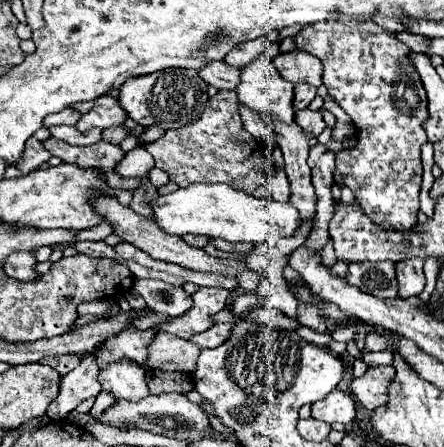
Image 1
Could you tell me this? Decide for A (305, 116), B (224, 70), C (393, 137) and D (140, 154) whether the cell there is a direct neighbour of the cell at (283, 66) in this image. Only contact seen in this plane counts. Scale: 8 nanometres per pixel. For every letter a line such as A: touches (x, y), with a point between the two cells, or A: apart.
A: apart
B: apart
C: touches (317, 58)
D: apart

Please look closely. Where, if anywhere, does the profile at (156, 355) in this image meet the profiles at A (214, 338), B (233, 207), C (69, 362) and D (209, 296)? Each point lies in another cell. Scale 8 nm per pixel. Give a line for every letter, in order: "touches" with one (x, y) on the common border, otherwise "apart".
A: touches (196, 344)
B: apart
C: apart
D: touches (174, 334)

